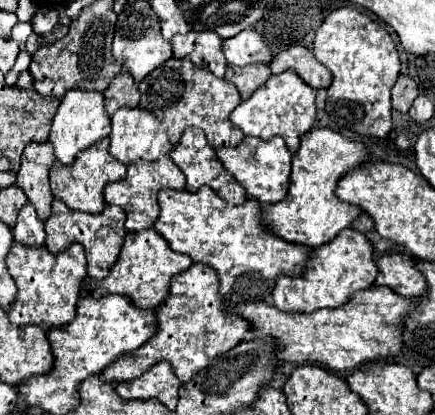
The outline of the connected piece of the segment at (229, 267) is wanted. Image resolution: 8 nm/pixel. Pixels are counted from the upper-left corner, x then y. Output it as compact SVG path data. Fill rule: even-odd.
M202 187L196 193L186 189L168 189L158 193L158 203L160 217L154 223L154 229L170 243L174 251L190 255L194 263L204 263L216 269L222 295L232 305L264 301L272 295L278 277L296 277L314 251L312 247L290 243L274 235L264 223L262 203L252 197L248 197L242 205L230 205L210 187Z

